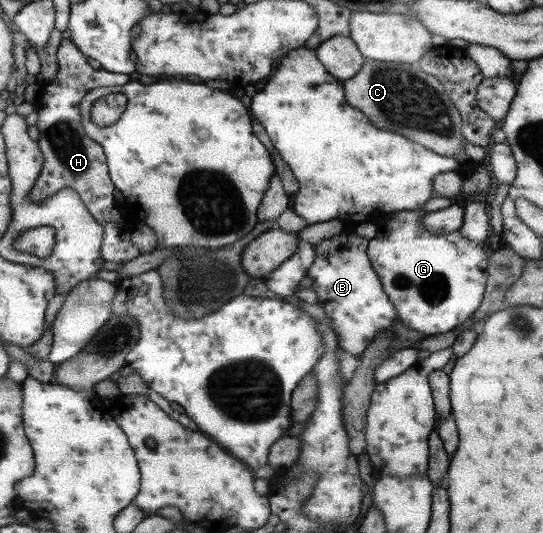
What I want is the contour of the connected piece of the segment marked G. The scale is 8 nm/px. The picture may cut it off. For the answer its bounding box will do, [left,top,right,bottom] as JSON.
[367,209,488,335]

